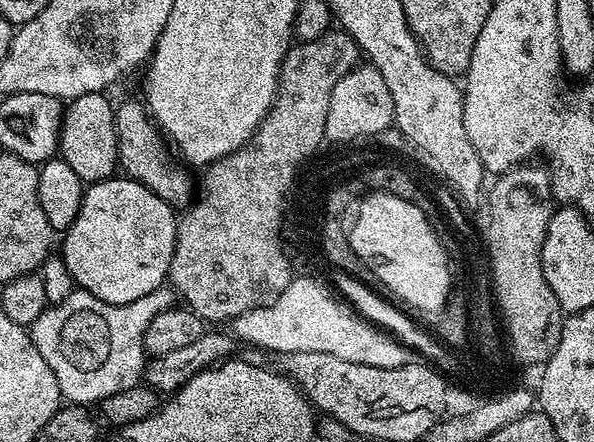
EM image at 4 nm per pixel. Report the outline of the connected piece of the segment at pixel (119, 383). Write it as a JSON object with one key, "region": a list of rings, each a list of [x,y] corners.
{"region":[[[73,288],[66,300],[49,305],[47,310],[34,320],[30,327],[32,343],[42,352],[42,360],[50,364],[50,372],[58,380],[61,399],[68,404],[99,404],[104,398],[113,396],[122,389],[130,388],[141,381],[146,365],[144,337],[146,328],[154,316],[173,309],[174,294],[171,289],[161,288],[150,292],[150,296],[141,296],[139,300],[130,300],[130,304],[115,306],[98,300],[90,292]]]}

